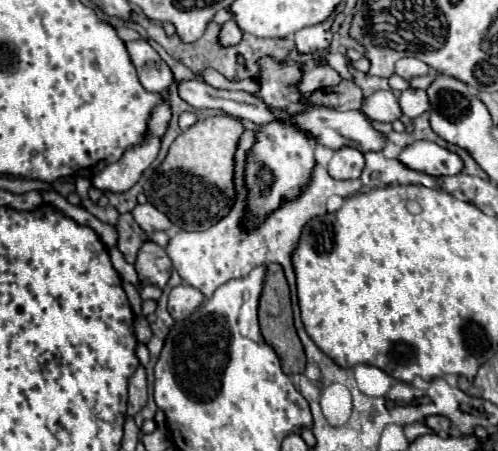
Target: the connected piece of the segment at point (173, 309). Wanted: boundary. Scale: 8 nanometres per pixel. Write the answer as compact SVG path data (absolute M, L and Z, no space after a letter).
M180 284L170 290L168 312L174 320L182 320L182 318L190 316L202 304L202 300L204 300L204 296L200 290L192 288L188 284Z

